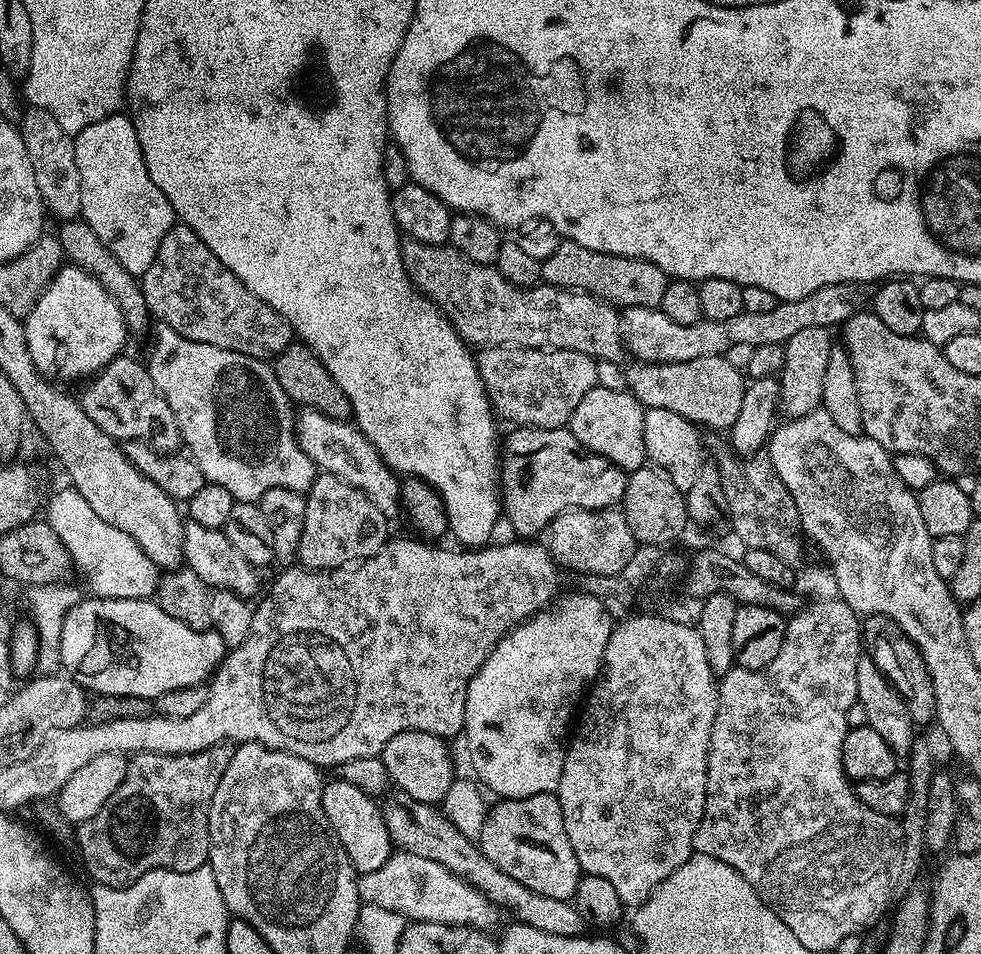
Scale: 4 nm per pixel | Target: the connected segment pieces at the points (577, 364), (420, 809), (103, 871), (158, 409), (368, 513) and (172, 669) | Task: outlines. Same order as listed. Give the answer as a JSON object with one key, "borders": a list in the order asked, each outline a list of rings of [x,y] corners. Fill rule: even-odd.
{"borders":[[[[489,345],[476,357],[484,390],[495,415],[517,427],[567,427],[575,407],[597,387],[596,360],[581,351]]],[[[396,790],[383,801],[382,811],[386,830],[390,834],[393,845],[398,847],[399,851],[419,854],[421,858],[430,858],[430,862],[438,862],[440,866],[446,866],[454,874],[471,882],[479,892],[486,894],[486,898],[505,913],[513,912],[516,915],[513,917],[519,923],[534,926],[534,930],[563,936],[585,935],[586,921],[580,917],[572,900],[546,898],[546,894],[538,894],[522,886],[522,882],[510,878],[510,874],[498,870],[498,866],[494,866],[494,862],[490,862],[490,858],[486,858],[486,854],[480,852],[479,843],[462,834],[437,805],[423,804],[407,796],[405,792]]],[[[227,743],[216,744],[201,752],[163,756],[149,752],[137,752],[128,761],[126,778],[122,778],[122,786],[114,790],[114,794],[94,814],[94,818],[83,820],[75,825],[76,848],[80,851],[80,860],[88,871],[92,882],[111,888],[124,888],[132,884],[142,874],[153,872],[159,868],[175,872],[189,872],[205,867],[210,850],[210,826],[208,811],[214,798],[214,790],[218,790],[218,782],[222,774],[226,774],[226,766],[230,766],[233,749]]],[[[128,354],[115,356],[103,370],[91,377],[83,388],[84,393],[79,393],[78,396],[80,405],[90,418],[94,418],[99,428],[106,430],[106,434],[110,434],[118,442],[141,440],[156,452],[169,454],[175,453],[181,447],[174,410],[170,410],[166,398],[162,398],[147,367],[141,361],[139,364],[138,361],[131,360]]],[[[321,471],[306,493],[306,522],[302,526],[302,542],[300,543],[300,555],[298,557],[299,563],[303,565],[303,567],[311,568],[313,570],[327,570],[329,568],[346,568],[355,565],[359,561],[369,560],[371,556],[376,556],[380,553],[381,550],[384,549],[384,545],[388,543],[390,539],[388,524],[390,524],[389,517],[384,516],[382,510],[378,510],[378,506],[374,506],[374,502],[370,502],[370,498],[362,490],[350,486],[344,480],[339,480],[334,474]]],[[[77,599],[75,606],[68,611],[62,622],[60,664],[74,682],[78,682],[96,696],[133,696],[154,702],[170,690],[204,684],[225,658],[226,645],[216,631],[190,630],[190,626],[178,622],[178,618],[170,618],[166,610],[158,607],[155,599],[87,599]]]]}

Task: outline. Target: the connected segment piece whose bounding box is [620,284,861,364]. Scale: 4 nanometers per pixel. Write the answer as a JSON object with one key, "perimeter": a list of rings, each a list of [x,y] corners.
{"perimeter":[[[850,284],[822,286],[822,290],[814,290],[814,294],[806,294],[806,298],[797,300],[781,300],[774,310],[763,314],[740,312],[734,318],[725,320],[699,320],[690,326],[682,326],[678,322],[666,318],[659,308],[643,308],[634,306],[620,312],[620,333],[624,339],[624,347],[632,352],[637,361],[645,364],[673,364],[674,362],[690,362],[694,358],[722,356],[730,346],[737,342],[746,342],[746,346],[757,348],[767,344],[787,344],[794,334],[811,328],[835,329],[846,321],[861,307],[857,289]]]}

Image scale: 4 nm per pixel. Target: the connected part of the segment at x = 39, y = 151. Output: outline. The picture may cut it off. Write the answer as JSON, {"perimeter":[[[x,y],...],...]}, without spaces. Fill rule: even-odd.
{"perimeter":[[[29,107],[18,127],[26,142],[26,154],[30,154],[30,166],[34,166],[34,182],[38,182],[38,194],[42,194],[45,209],[60,222],[77,219],[82,210],[82,182],[74,158],[74,138],[58,126],[54,114],[45,108]]]}

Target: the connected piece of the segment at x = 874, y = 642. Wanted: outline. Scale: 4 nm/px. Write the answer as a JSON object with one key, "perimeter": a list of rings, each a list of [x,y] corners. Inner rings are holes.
{"perimeter":[[[866,616],[862,620],[862,644],[867,655],[882,670],[882,674],[898,690],[898,694],[906,701],[906,710],[910,714],[913,725],[932,724],[936,719],[936,703],[934,702],[934,686],[930,674],[926,670],[926,662],[920,650],[910,642],[908,635],[900,629],[888,616]]]}

